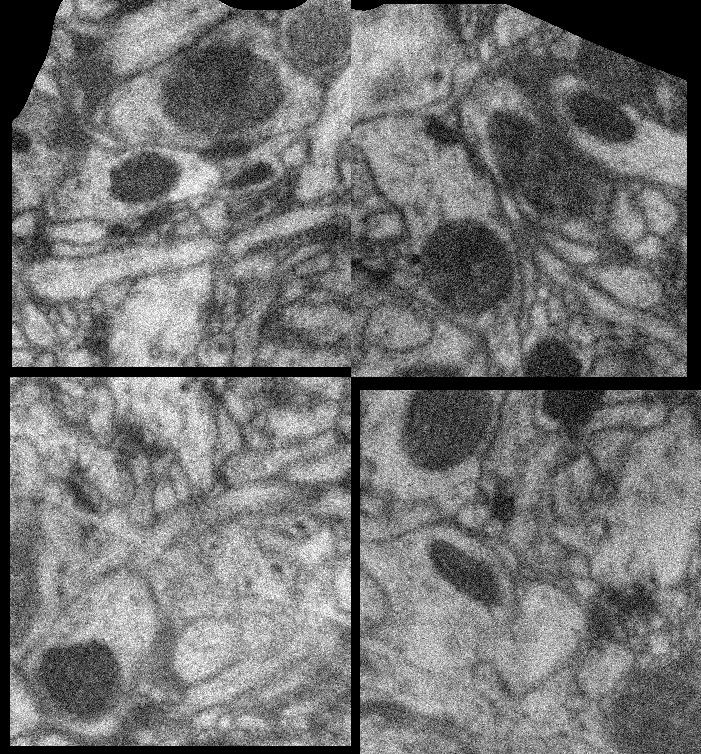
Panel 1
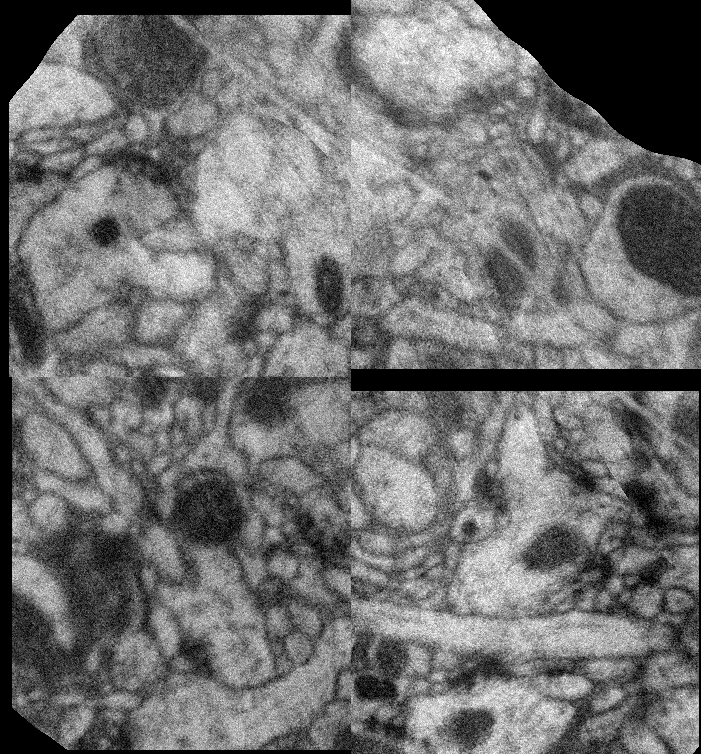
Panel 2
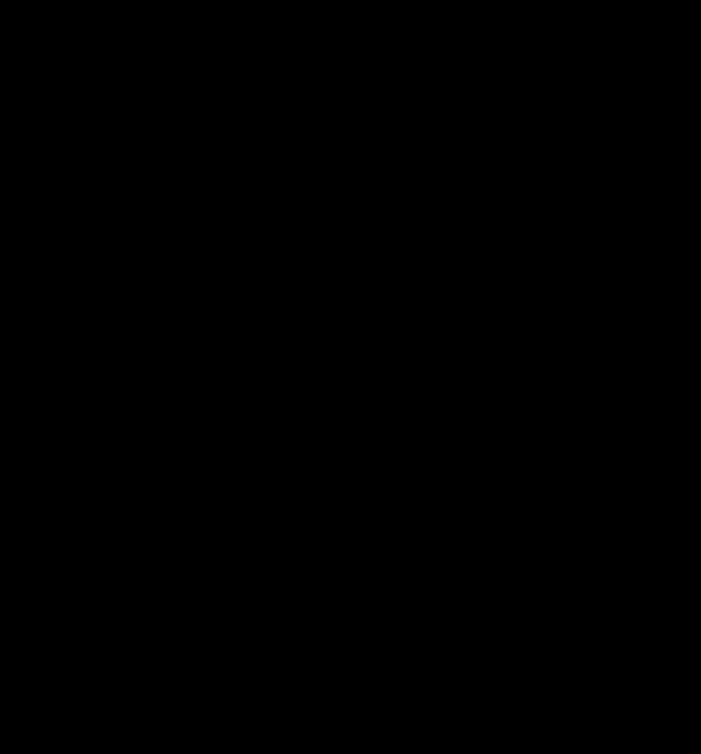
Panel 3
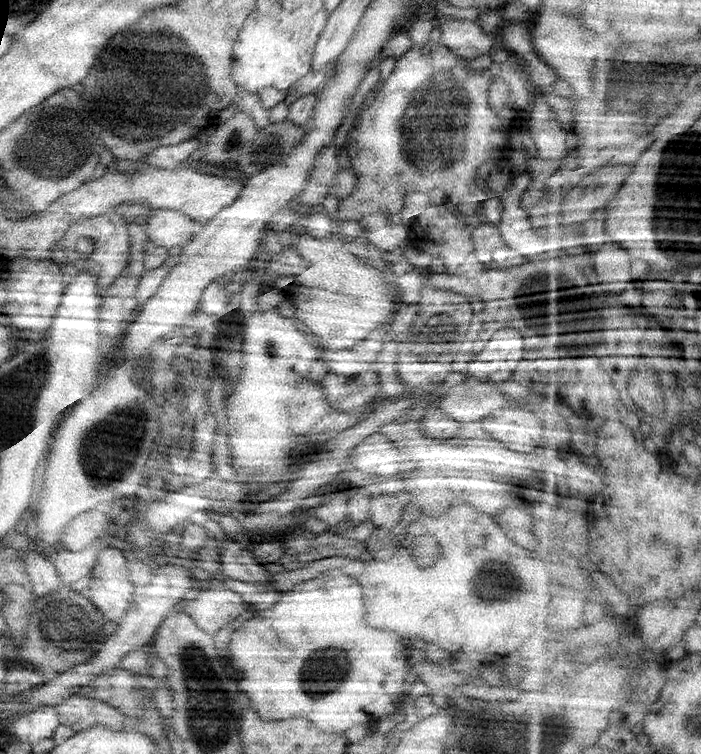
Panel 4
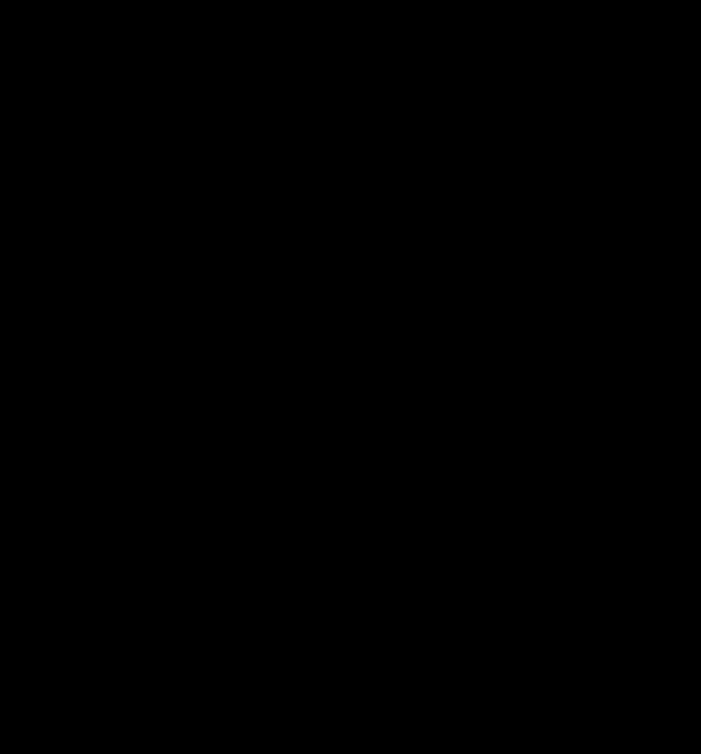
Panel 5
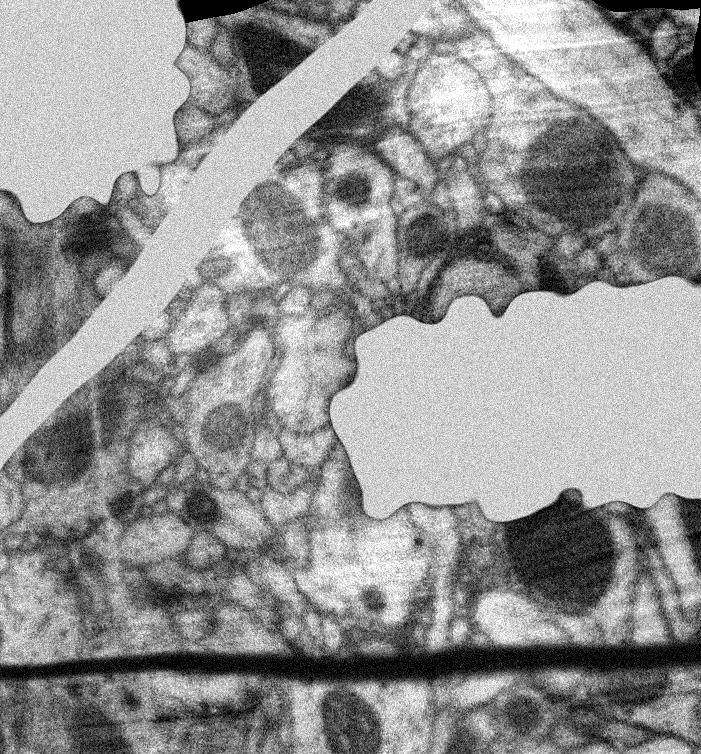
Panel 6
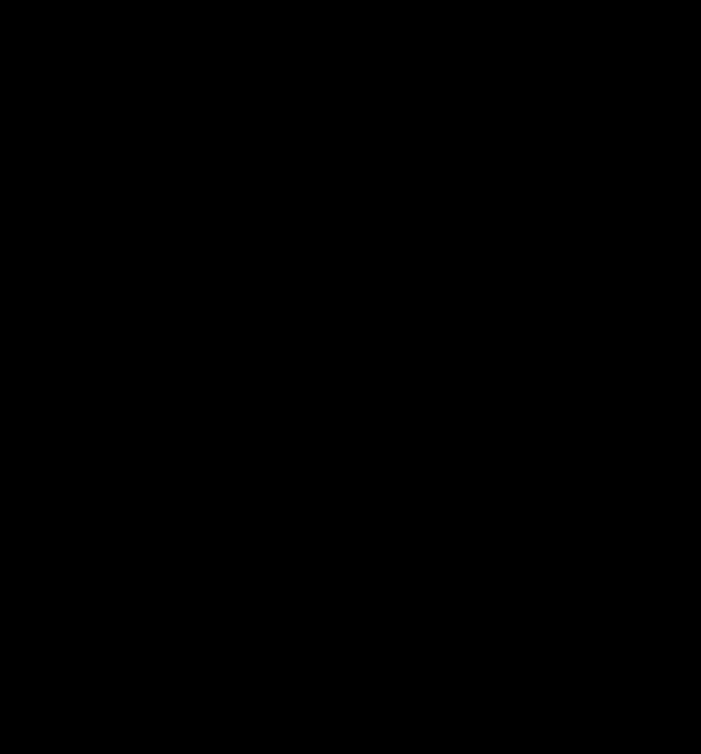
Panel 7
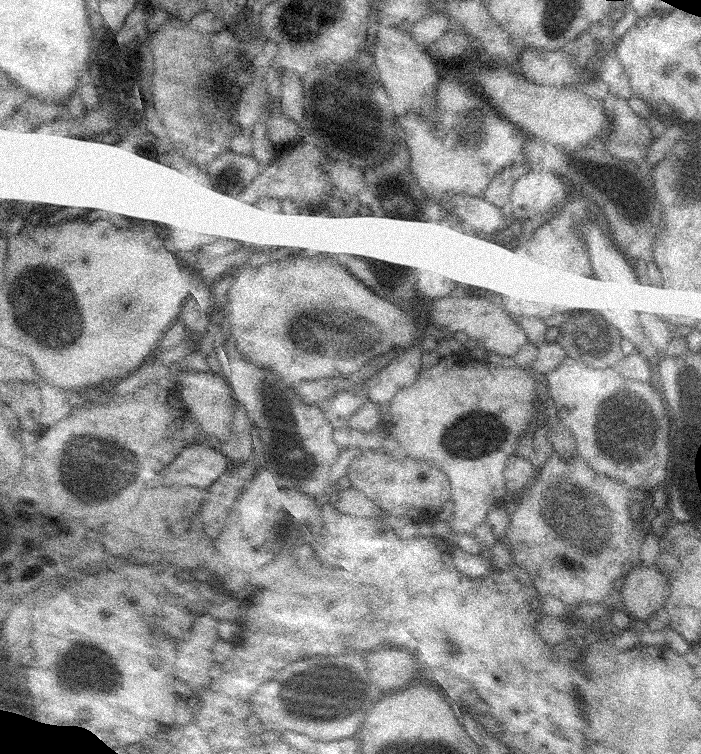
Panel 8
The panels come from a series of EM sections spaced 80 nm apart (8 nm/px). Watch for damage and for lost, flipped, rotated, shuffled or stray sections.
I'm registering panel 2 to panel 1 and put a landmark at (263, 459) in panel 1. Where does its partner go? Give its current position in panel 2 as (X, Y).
(449, 399)

